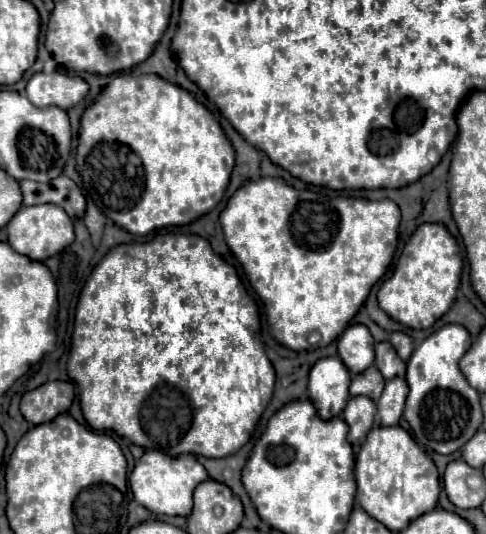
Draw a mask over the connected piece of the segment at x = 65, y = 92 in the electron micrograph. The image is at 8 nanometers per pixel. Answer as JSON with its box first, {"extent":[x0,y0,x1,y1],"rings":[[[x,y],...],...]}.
{"extent":[25,69,89,109],"rings":[[[57,69],[53,73],[35,73],[25,91],[29,101],[37,107],[57,105],[61,109],[69,109],[87,95],[89,85],[79,75],[69,75]]]}

